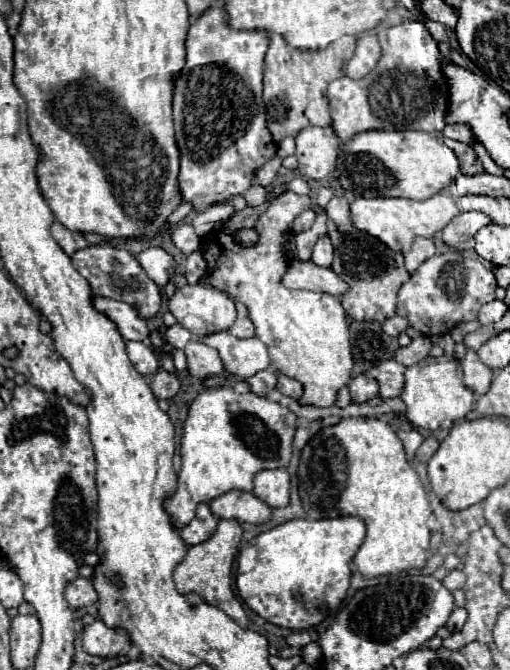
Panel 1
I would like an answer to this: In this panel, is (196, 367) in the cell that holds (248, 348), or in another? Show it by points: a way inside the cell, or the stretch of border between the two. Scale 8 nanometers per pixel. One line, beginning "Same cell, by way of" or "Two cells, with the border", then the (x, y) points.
Two cells, with the border (199, 338), (199, 340), (202, 341), (202, 343), (205, 343), (208, 347), (213, 347), (216, 351), (218, 351), (223, 366), (225, 367), (226, 373)

